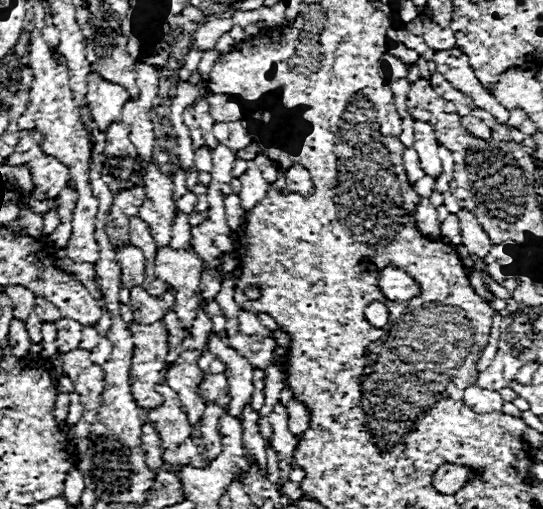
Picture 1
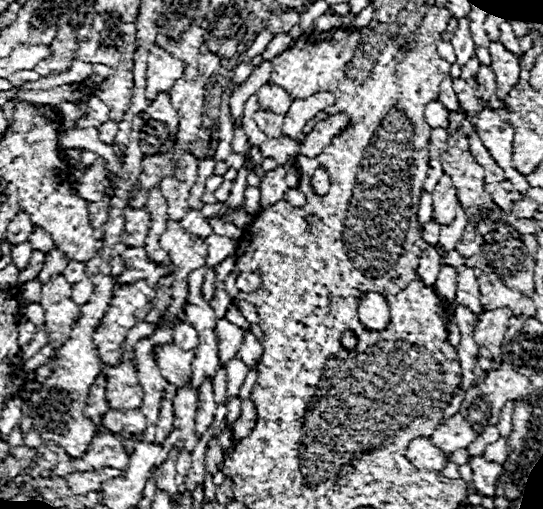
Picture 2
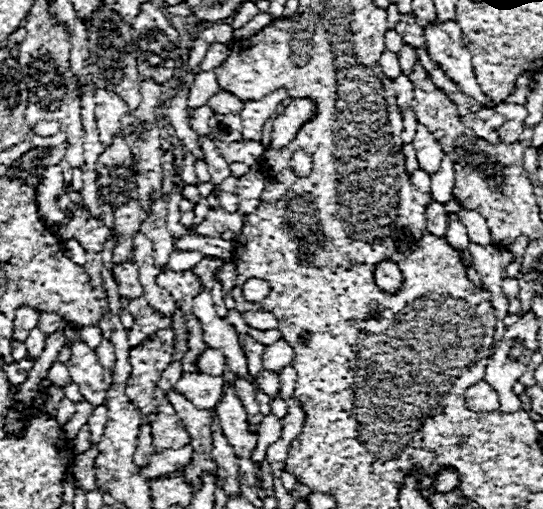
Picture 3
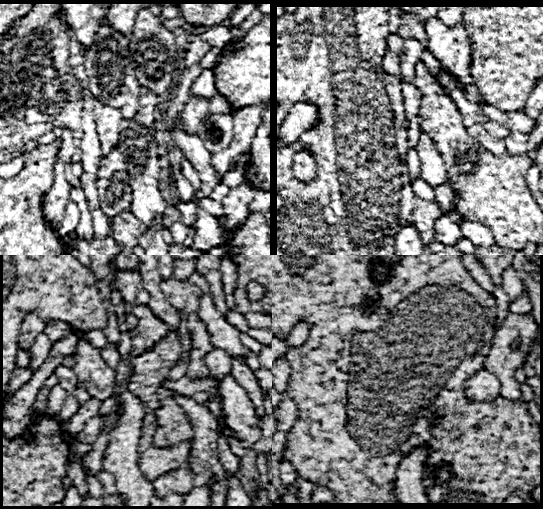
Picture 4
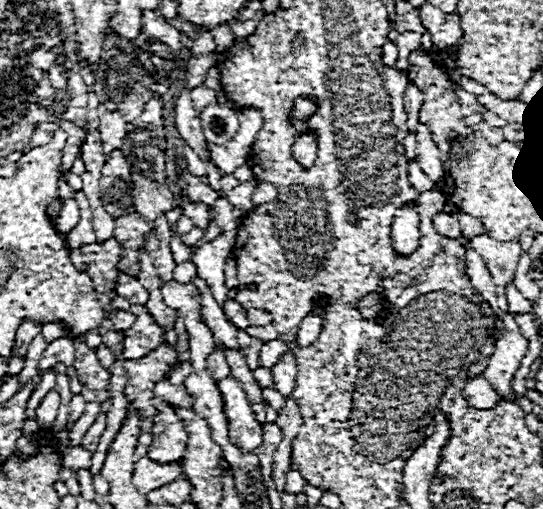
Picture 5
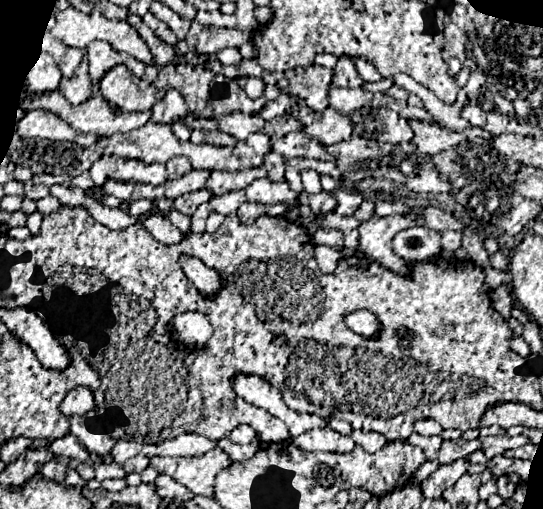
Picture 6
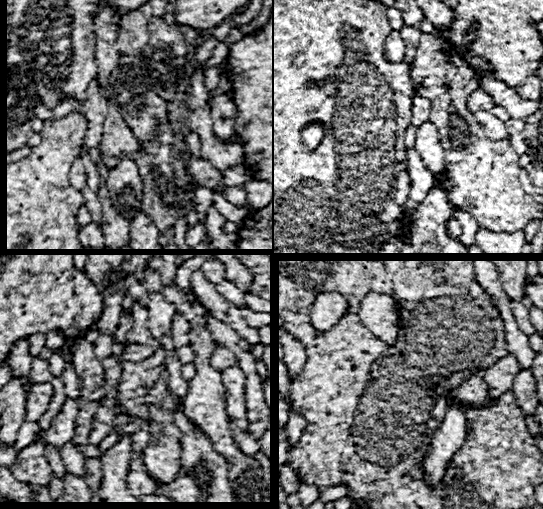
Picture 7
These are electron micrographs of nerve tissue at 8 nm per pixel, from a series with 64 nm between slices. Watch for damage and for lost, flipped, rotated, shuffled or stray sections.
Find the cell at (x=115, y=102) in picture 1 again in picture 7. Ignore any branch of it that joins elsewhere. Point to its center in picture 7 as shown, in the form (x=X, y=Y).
(x=118, y=139)

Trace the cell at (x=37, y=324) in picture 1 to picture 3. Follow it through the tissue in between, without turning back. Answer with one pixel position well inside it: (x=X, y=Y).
(x=37, y=340)

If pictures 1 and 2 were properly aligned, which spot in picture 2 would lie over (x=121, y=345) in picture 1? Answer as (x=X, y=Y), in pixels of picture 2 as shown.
(x=102, y=290)

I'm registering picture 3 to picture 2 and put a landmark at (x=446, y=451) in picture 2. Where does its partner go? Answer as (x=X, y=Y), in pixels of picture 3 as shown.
(x=499, y=389)

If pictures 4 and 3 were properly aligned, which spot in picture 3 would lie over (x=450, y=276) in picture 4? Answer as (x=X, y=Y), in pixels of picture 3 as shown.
(x=452, y=283)

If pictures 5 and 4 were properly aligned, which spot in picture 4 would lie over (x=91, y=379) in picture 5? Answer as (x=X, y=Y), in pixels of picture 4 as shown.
(x=95, y=377)

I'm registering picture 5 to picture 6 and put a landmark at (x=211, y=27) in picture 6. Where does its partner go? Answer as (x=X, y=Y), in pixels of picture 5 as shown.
(x=82, y=381)

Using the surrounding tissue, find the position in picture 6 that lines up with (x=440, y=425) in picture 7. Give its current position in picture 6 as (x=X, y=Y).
(x=65, y=348)

